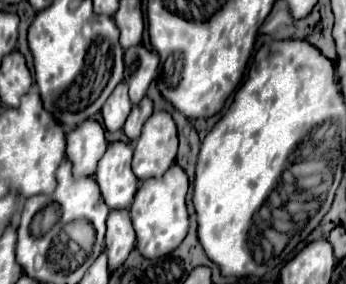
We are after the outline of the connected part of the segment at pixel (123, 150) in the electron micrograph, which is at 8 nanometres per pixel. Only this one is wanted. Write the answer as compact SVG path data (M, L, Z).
M109 143L99 161L95 181L101 187L101 197L109 209L129 209L137 193L137 177L131 171L133 145Z

